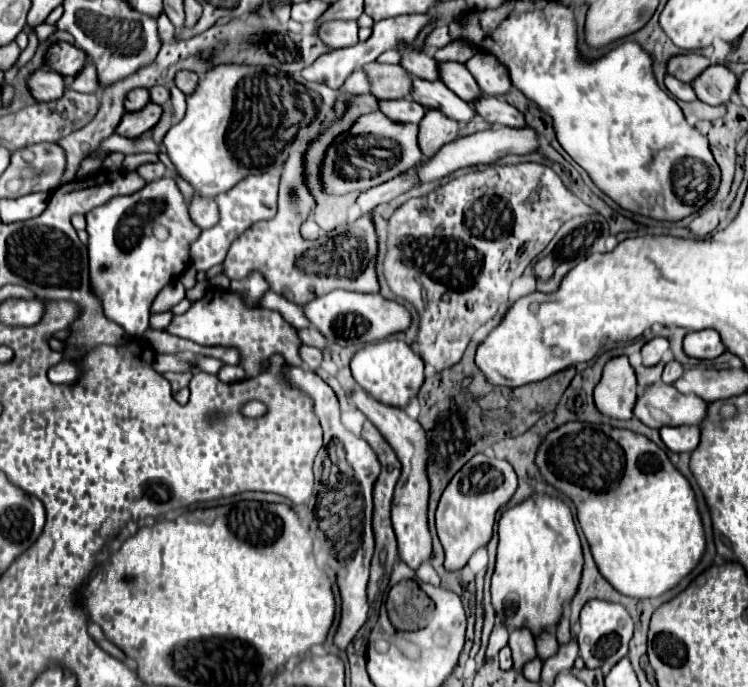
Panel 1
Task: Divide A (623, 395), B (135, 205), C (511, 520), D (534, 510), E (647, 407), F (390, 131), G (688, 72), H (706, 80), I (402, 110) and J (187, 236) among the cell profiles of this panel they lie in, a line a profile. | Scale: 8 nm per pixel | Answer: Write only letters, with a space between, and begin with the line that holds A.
A
B J
C D
E
F
G
H
I

